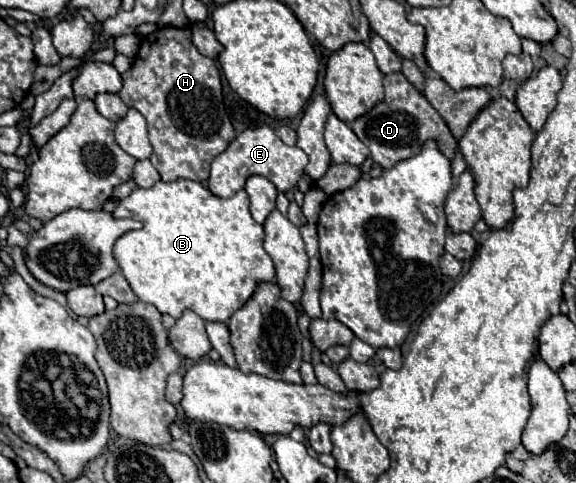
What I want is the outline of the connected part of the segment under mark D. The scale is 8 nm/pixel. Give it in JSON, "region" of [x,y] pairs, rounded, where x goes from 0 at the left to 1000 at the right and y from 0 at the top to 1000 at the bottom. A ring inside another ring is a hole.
{"region":[[[698,151],[667,155],[667,209],[656,213],[646,230],[628,238],[625,246],[611,251],[608,263],[618,275],[618,284],[642,308],[649,337],[656,337],[667,350],[684,346],[691,333],[712,329],[726,321],[743,288],[757,292],[764,308],[778,308],[778,329],[788,333],[792,321],[792,288],[778,271],[774,255],[760,238],[760,230],[740,209],[736,197],[729,197]]]}

